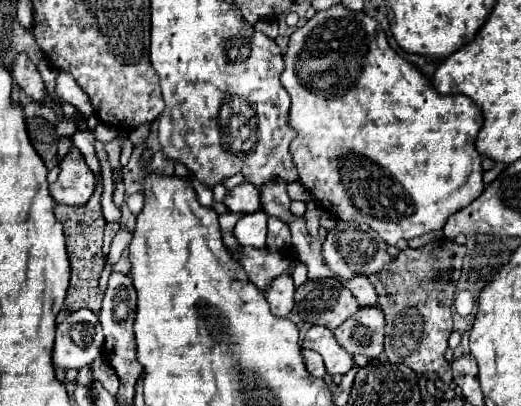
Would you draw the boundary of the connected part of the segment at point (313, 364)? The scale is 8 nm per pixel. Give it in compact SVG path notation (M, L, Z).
M303 348L303 360L305 360L305 366L307 366L311 376L315 376L315 378L325 376L325 366L323 366L323 360L321 360L321 356L317 352L311 352L311 350Z

